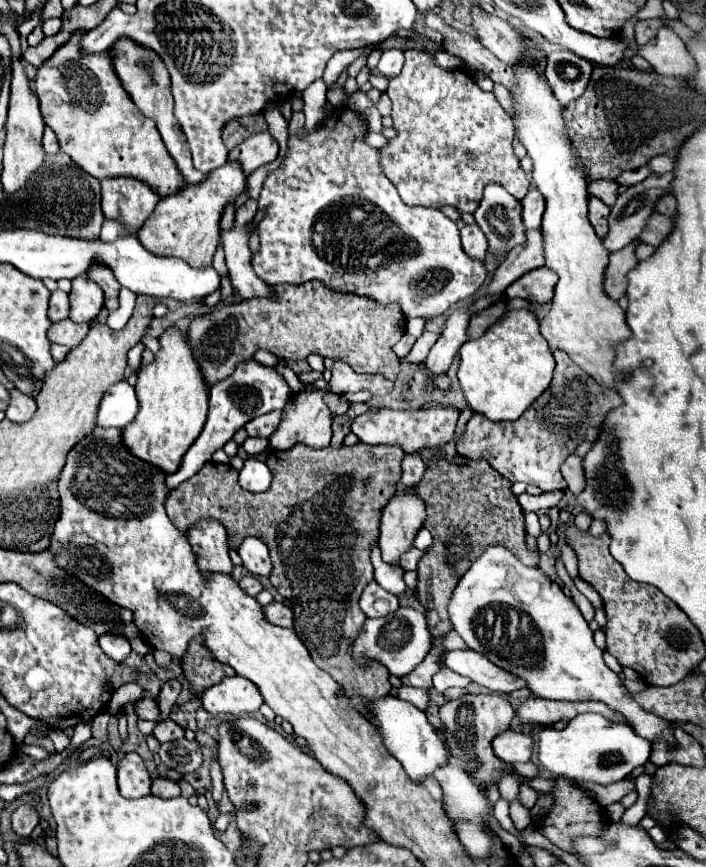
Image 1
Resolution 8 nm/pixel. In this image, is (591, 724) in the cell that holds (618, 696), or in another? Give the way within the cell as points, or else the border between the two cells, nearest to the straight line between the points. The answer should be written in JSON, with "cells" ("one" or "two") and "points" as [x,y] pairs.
{"cells":"two","points":[[625,722],[630,724],[636,735],[649,741],[651,744]]}

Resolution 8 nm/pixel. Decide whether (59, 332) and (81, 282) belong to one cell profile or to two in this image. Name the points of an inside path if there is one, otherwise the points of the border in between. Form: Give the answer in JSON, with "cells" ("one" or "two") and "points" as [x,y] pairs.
{"cells":"two","points":[[69,318],[69,320],[72,320],[77,324],[91,324]]}

